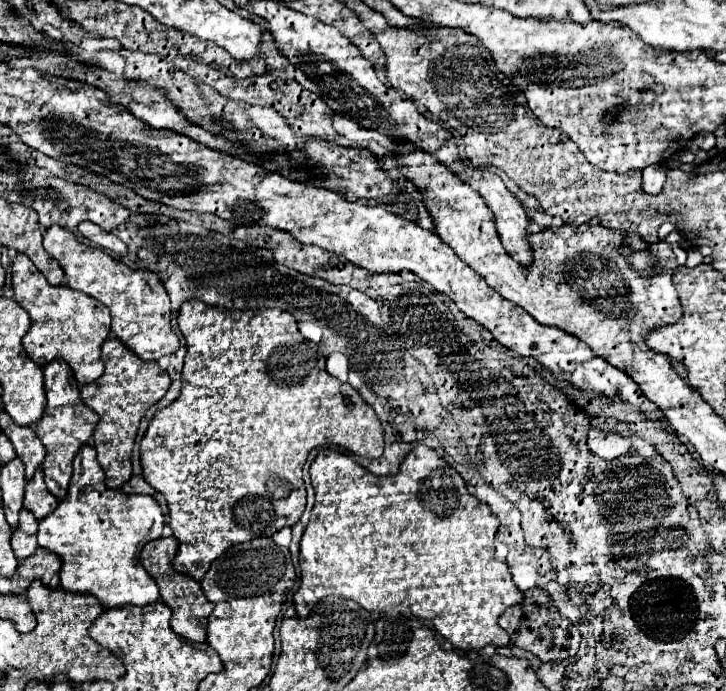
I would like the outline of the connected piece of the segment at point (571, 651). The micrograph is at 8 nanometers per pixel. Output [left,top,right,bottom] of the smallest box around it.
[498,587,580,661]

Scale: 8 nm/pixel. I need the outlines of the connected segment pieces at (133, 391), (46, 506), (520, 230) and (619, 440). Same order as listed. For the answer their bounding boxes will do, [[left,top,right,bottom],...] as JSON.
[[80,337,170,489],[24,469,58,519],[468,171,530,265],[588,429,630,459]]

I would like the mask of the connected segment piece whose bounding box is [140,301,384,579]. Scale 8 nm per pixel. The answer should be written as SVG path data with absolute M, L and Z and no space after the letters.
M186 301L178 311L178 327L188 345L182 391L174 403L152 417L140 445L140 461L144 479L168 501L168 525L180 541L174 569L202 579L210 563L230 545L256 535L274 535L282 527L298 523L306 507L302 467L314 447L328 443L376 459L384 451L384 431L360 393L326 373L320 345L300 335L296 319L288 311L220 311L202 301Z

